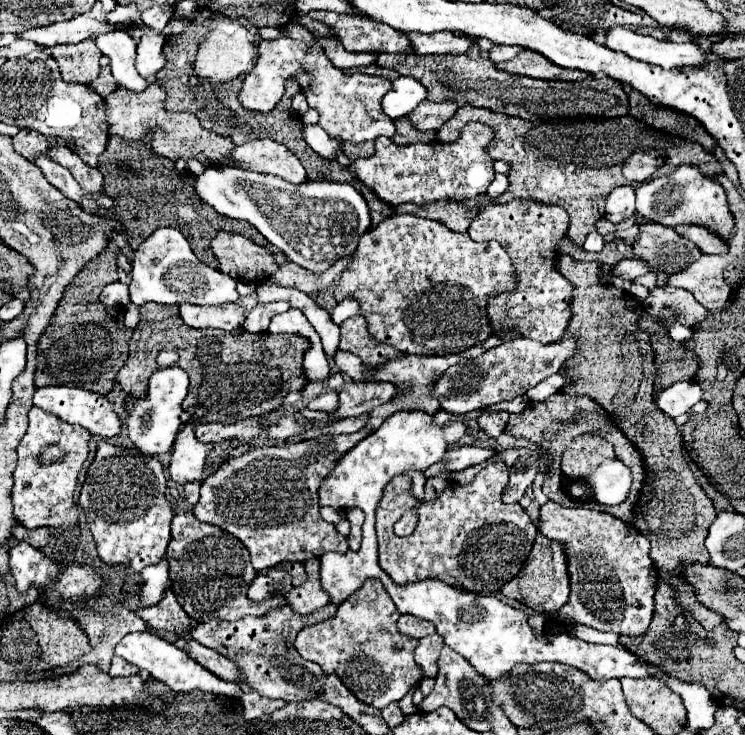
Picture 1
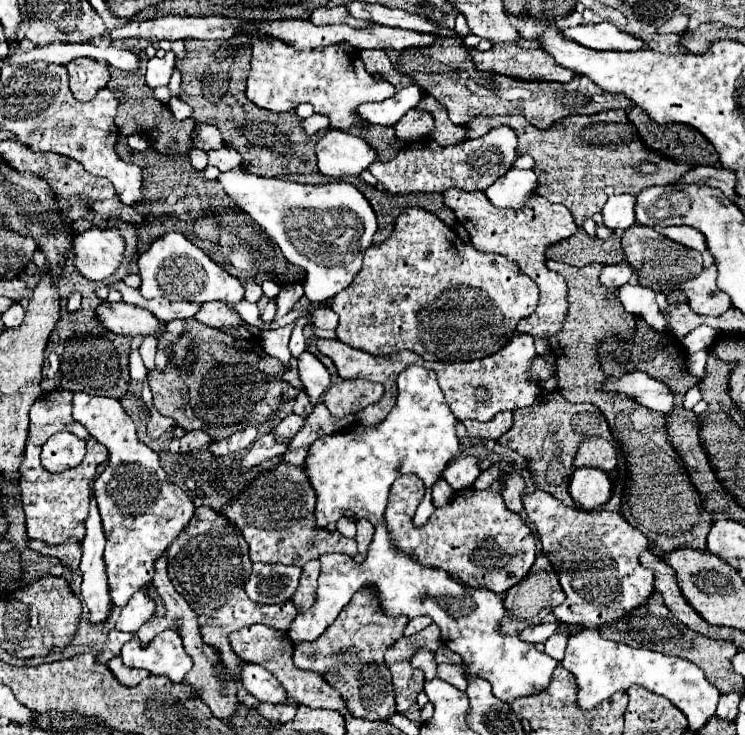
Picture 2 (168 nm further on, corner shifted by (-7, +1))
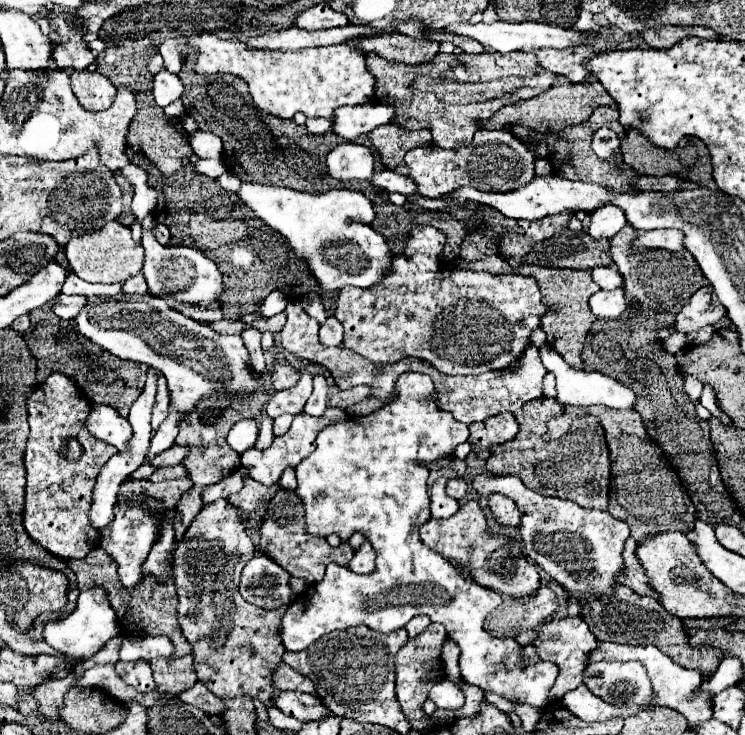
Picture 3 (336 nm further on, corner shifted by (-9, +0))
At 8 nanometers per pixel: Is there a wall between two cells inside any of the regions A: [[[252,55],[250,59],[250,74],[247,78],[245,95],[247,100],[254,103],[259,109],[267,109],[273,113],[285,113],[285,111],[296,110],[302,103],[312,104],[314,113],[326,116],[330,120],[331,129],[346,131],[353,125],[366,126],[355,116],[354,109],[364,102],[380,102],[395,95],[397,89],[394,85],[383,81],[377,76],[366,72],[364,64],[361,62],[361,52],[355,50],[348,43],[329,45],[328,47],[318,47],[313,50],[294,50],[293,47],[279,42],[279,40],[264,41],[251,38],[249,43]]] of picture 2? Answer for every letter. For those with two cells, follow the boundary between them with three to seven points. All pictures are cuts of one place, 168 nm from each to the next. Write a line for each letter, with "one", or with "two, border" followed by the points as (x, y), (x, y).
A: one

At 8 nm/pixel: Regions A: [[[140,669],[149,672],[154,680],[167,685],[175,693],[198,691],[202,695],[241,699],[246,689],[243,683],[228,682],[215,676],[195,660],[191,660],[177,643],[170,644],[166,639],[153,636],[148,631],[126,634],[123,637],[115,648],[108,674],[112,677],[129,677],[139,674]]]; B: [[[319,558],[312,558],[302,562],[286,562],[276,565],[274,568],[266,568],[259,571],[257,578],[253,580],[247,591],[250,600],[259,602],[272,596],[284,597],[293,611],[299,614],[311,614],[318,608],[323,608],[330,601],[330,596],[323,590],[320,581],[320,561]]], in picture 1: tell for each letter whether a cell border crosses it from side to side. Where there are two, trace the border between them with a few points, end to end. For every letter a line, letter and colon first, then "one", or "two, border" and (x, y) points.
A: two, border (115, 655), (119, 655), (133, 663), (139, 669)
B: two, border (304, 563), (306, 579), (302, 584), (295, 586), (284, 597)

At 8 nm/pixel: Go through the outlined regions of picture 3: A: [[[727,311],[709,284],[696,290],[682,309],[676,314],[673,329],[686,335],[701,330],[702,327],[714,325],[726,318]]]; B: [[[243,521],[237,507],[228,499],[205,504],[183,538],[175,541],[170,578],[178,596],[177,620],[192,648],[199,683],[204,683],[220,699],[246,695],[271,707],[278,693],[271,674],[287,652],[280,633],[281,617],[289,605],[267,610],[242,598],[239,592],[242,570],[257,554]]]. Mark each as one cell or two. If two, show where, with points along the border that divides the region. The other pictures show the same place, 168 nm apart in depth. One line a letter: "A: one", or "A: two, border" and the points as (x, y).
A: one
B: one

